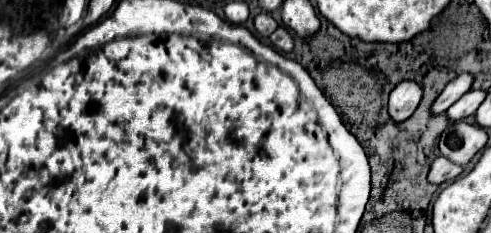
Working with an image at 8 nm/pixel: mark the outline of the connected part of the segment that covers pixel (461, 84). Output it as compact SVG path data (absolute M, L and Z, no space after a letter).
M460 74L450 84L446 84L446 88L438 94L438 98L430 106L430 112L434 116L444 114L462 94L466 94L470 90L470 86L472 86L472 74Z

